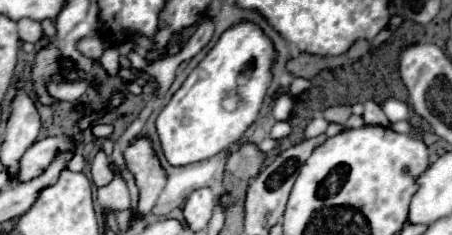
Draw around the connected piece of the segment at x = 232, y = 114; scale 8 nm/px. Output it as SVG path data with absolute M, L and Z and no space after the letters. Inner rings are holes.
M240 21L228 27L208 55L192 69L188 79L172 95L170 103L156 119L156 129L166 159L176 167L190 165L210 159L234 145L258 117L264 95L272 83L272 65L276 57L278 51L260 25L252 21ZM242 73L248 73L248 79L242 83L244 89L240 89ZM230 89L238 89L244 97L244 105L236 111L222 107L222 97Z

